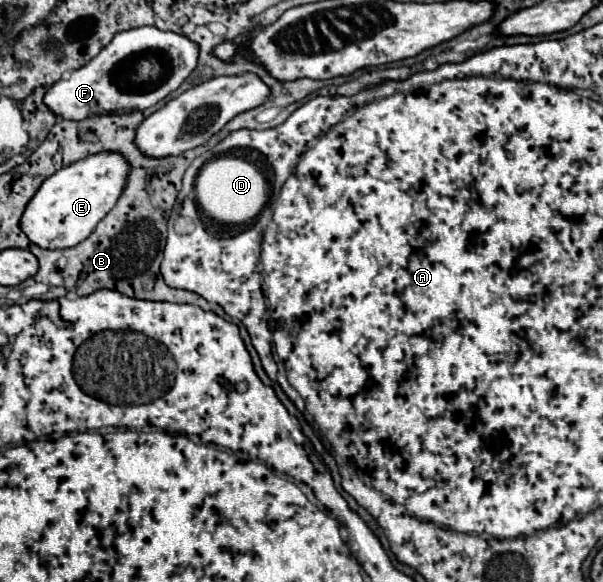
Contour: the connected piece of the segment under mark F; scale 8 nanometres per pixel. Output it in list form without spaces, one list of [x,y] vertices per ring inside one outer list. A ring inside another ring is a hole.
[[[154,26],[134,28],[116,34],[114,40],[106,48],[102,48],[102,52],[96,58],[92,58],[82,68],[74,70],[68,78],[58,80],[46,92],[44,102],[54,114],[66,120],[84,120],[94,114],[108,114],[118,110],[120,112],[144,110],[166,98],[170,92],[174,92],[190,76],[196,64],[198,64],[198,44],[188,36],[176,32],[162,32]],[[142,52],[166,52],[166,56],[170,56],[170,76],[166,76],[166,80],[162,80],[162,84],[158,84],[154,92],[138,92],[138,88],[134,88],[134,92],[126,92],[126,88],[118,88],[118,84],[114,84],[114,68],[118,68],[118,64],[122,64],[126,56],[142,56]]]

